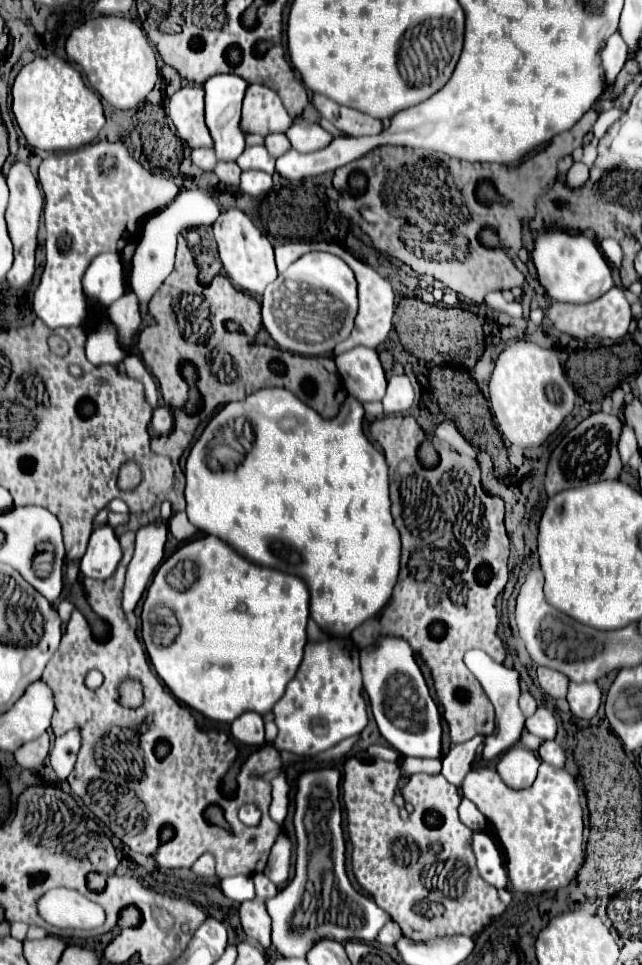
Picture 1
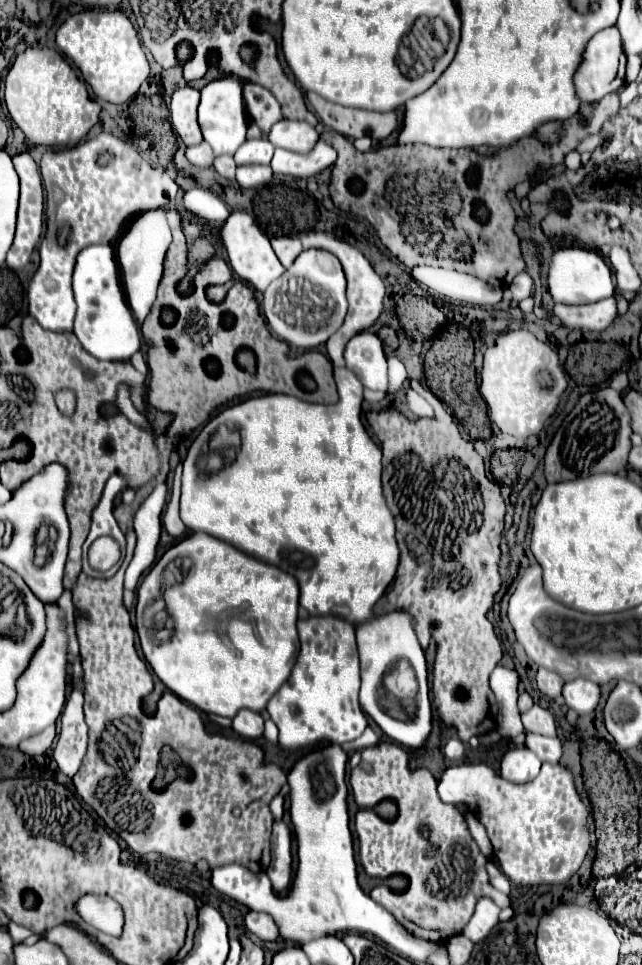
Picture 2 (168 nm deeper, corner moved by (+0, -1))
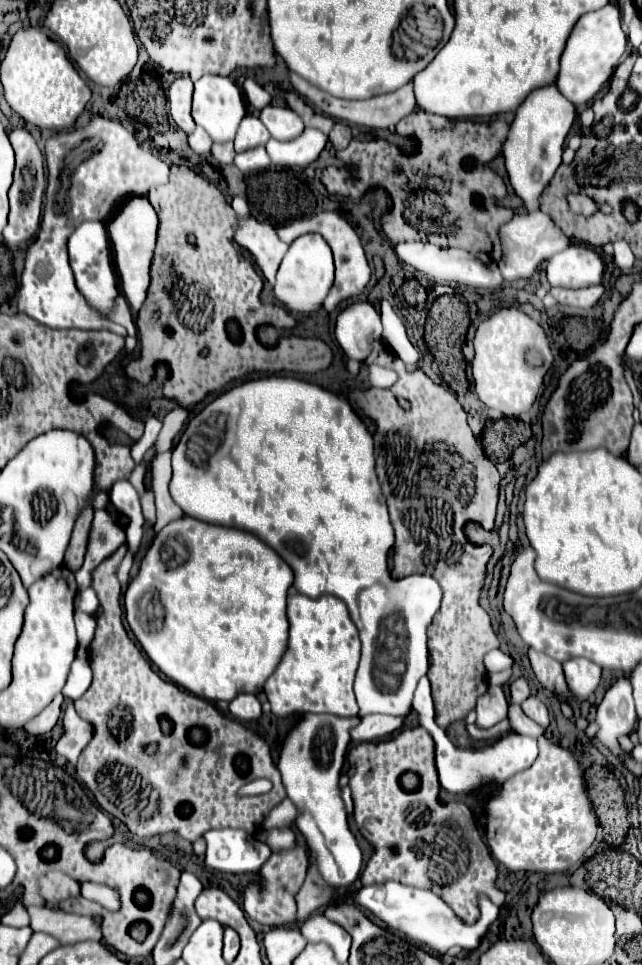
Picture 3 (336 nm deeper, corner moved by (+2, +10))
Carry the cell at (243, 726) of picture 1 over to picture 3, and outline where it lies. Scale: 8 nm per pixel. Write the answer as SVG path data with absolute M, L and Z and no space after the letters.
M239 693L231 703L229 703L229 711L235 719L241 721L251 721L251 719L259 719L261 717L261 703L257 701L255 695L247 695L247 693Z

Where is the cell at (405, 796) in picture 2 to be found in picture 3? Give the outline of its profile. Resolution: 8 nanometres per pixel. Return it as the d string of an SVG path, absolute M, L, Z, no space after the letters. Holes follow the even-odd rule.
M423 727L403 729L393 739L357 743L349 749L351 765L355 765L355 773L349 779L355 803L355 821L361 835L375 847L371 859L367 861L365 873L361 875L361 883L377 885L385 881L399 881L403 885L419 889L433 887L431 879L427 877L429 855L433 853L433 837L437 835L439 827L453 817L459 825L467 827L467 843L473 849L473 867L467 867L467 873L459 879L457 897L449 895L439 897L443 897L443 901L465 923L475 923L479 919L477 895L485 893L493 903L503 905L505 893L501 893L501 889L497 887L497 867L491 859L487 845L479 835L479 829L469 807L465 803L459 805L455 801L453 803L439 801L439 779L433 757L435 757L433 741ZM407 771L413 771L419 777L417 785L411 789L405 789L401 783L401 777Z

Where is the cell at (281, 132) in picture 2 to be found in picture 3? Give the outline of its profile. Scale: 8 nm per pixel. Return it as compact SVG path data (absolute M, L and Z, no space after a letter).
M267 105L259 119L263 121L263 125L269 129L273 139L279 141L291 141L295 137L299 137L305 129L303 119L289 107L281 107L281 105Z

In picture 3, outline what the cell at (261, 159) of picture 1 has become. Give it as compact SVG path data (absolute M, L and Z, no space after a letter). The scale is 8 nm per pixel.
M249 115L241 121L239 129L237 129L237 137L235 137L235 151L241 153L241 151L247 151L247 149L253 149L253 147L259 147L259 145L265 145L269 141L269 133L265 129L265 125Z

